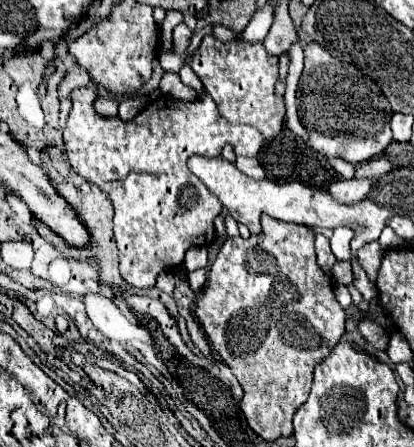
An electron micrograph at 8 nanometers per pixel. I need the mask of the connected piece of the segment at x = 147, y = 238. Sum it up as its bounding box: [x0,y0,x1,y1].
[63,83,263,289]

